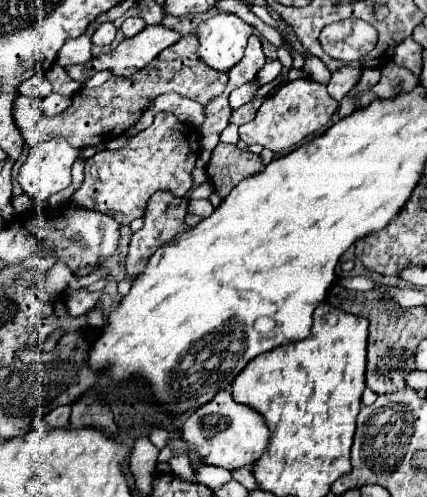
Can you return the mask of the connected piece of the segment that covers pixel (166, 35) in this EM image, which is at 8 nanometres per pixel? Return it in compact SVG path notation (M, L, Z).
M151 25L151 27L145 27L141 33L137 33L135 37L129 37L129 39L121 41L113 51L109 51L109 53L99 53L99 55L95 55L89 63L85 63L85 65L69 65L69 67L65 67L65 71L67 71L67 75L69 75L71 79L75 79L75 81L79 81L79 83L85 83L95 71L111 71L113 75L129 77L129 75L133 75L135 71L139 71L139 69L143 69L145 65L149 65L165 47L177 43L179 39L181 39L181 33L177 33L177 31L173 31L173 29L167 29L167 27L163 27L163 25Z

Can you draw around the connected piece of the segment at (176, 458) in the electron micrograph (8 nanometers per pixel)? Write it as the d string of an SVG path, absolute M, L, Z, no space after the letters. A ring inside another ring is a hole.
M179 453L179 455L173 455L169 459L169 467L173 473L177 473L177 477L185 479L185 481L195 481L195 473L191 469L191 459L189 455L185 453Z

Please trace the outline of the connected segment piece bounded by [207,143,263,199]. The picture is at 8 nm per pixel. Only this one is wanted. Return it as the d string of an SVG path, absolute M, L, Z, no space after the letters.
M219 143L213 149L211 163L207 165L207 175L211 183L217 187L219 197L225 199L241 179L255 175L261 169L263 169L263 163L259 155L243 151L237 145Z

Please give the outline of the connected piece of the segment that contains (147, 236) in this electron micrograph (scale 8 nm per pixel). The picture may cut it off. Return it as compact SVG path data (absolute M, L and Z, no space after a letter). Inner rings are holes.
M155 193L149 203L147 203L147 211L145 211L145 217L143 217L143 227L133 233L131 237L131 245L129 245L129 255L125 259L125 265L127 265L127 273L131 277L137 277L145 265L147 265L147 259L165 243L169 243L175 235L187 231L189 227L185 225L185 215L187 215L187 199L177 199L173 197L171 193Z

